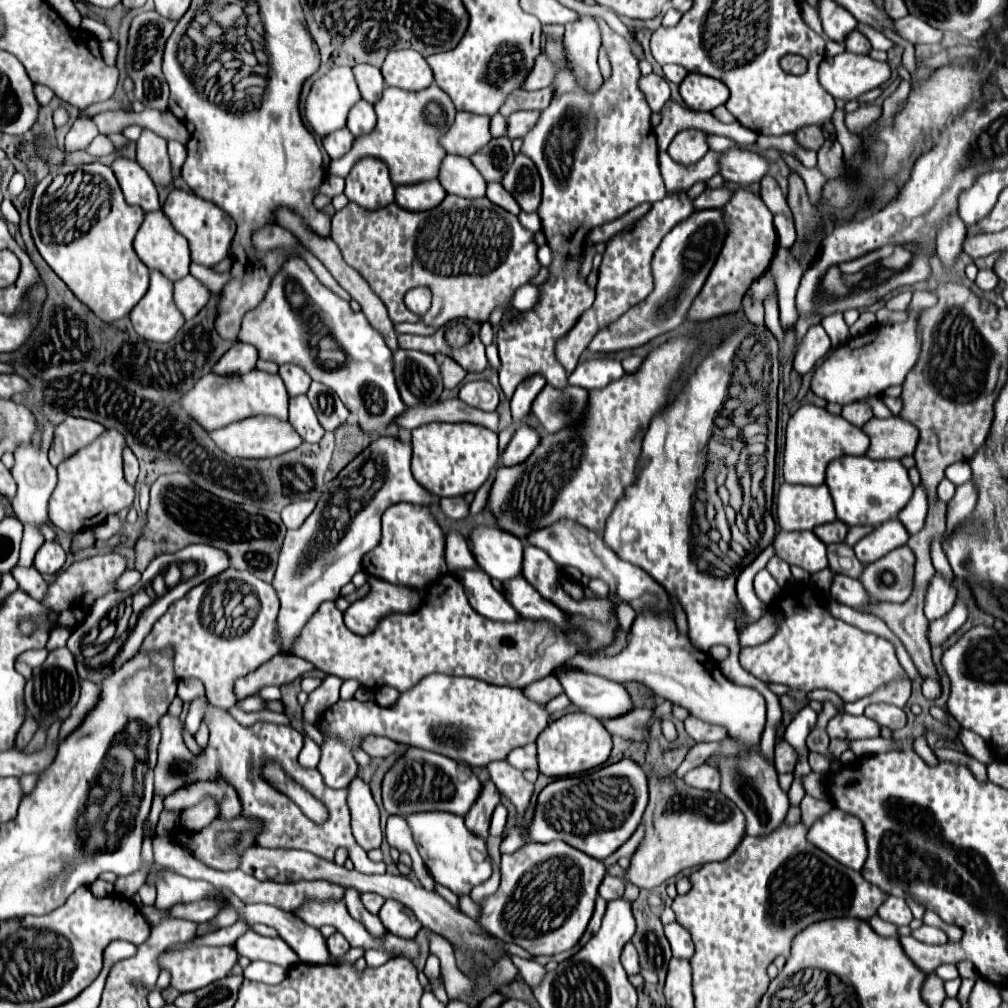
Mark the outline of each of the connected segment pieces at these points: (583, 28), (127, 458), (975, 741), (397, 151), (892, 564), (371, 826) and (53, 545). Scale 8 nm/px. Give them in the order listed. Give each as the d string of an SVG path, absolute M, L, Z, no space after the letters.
M578 16L578 20L566 24L564 34L566 54L578 82L586 90L596 90L602 82L602 74L596 64L600 48L600 26L594 16Z
M128 446L124 448L124 474L126 474L128 482L136 484L136 478L138 478L138 460L136 460L136 456L132 454L132 450Z
M960 730L958 734L964 750L974 756L976 760L984 762L984 764L990 764L994 758L992 758L992 750L988 750L988 746L984 746L984 740L978 736L978 734L972 734L972 730Z
M436 84L420 90L420 92L408 92L402 88L386 88L382 98L374 104L374 110L378 114L378 124L370 134L364 134L360 138L354 140L352 150L342 156L340 160L332 160L328 166L331 175L346 178L346 174L350 172L350 168L364 156L374 156L380 158L382 162L388 164L390 168L390 178L396 186L402 184L420 184L426 180L434 180L438 178L438 170L442 160L446 158L446 150L440 146L440 136L444 136L448 124L444 128L438 128L434 124L430 124L426 120L426 104L436 100L444 112L454 116L456 110L452 108L452 100L448 98L448 94L444 90L440 90Z
M900 546L864 568L860 582L876 602L906 602L914 586L914 552Z
M360 778L352 780L348 788L348 806L352 814L352 834L356 842L364 850L380 848L382 844L382 828L380 828L380 810L372 798L370 786L364 784Z
M44 542L36 552L34 566L40 574L56 574L66 562L66 552L58 542Z

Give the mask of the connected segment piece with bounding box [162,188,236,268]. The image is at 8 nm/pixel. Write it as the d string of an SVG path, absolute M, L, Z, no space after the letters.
M174 188L170 192L166 204L162 206L162 210L170 218L172 226L188 240L190 252L192 252L192 262L212 268L228 256L236 230L234 230L234 224L230 222L228 214L222 208L218 208L214 202L208 202L192 192L184 192L184 190Z

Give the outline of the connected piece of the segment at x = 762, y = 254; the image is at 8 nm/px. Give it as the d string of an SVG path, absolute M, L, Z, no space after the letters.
M740 188L734 192L732 200L726 204L726 218L728 218L728 238L722 246L720 258L716 260L716 266L710 272L710 278L706 280L704 288L692 302L686 320L688 322L706 322L730 312L736 312L740 308L740 298L752 278L756 278L772 260L776 252L776 230L772 224L772 212L768 206L764 206L762 198L746 188Z

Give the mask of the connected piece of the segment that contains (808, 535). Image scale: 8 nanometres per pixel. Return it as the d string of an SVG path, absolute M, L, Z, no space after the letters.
M778 530L774 544L794 544L794 560L802 560L802 568L806 572L818 572L828 566L826 544L820 542L820 538L816 538L816 534L810 530Z

